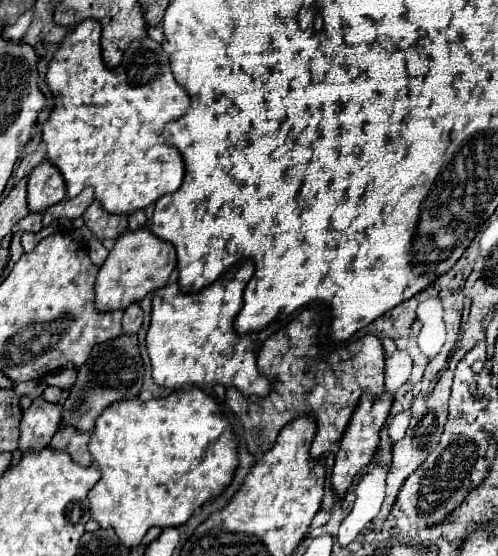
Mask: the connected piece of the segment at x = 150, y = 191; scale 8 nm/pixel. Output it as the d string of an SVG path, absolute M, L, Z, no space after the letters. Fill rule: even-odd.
M86 20L56 50L46 82L50 90L56 90L56 106L44 124L42 140L48 160L66 180L70 198L92 186L106 212L132 214L180 188L184 160L176 148L164 142L162 130L166 122L188 112L190 98L176 84L162 44L150 38L132 42L124 62L116 70L108 70L100 52L100 24Z

